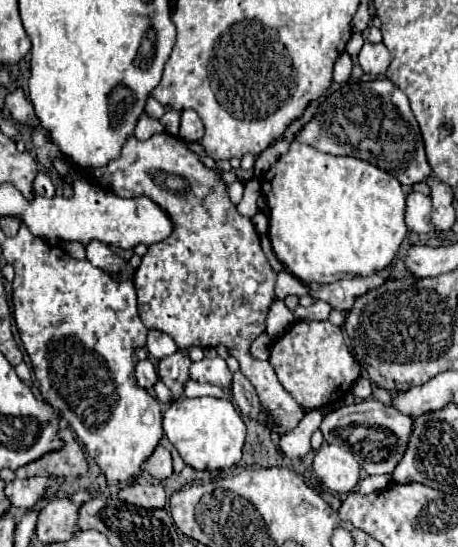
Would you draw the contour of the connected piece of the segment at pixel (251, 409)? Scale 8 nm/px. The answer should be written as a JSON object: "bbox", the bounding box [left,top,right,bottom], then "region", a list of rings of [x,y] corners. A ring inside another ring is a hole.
{"bbox":[232,371,272,425],"region":[[[240,371],[234,373],[232,395],[234,395],[234,401],[238,403],[242,415],[246,415],[250,419],[256,419],[258,423],[264,423],[264,425],[270,425],[272,423],[270,419],[266,419],[266,415],[262,415],[262,407],[258,403],[256,389],[252,387],[252,383]]]}

